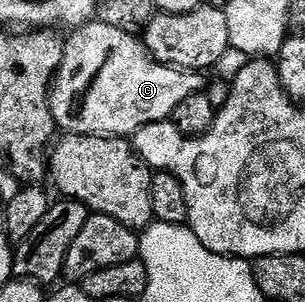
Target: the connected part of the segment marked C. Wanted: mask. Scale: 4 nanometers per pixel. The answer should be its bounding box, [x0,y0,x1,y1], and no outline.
[50,20,204,138]

